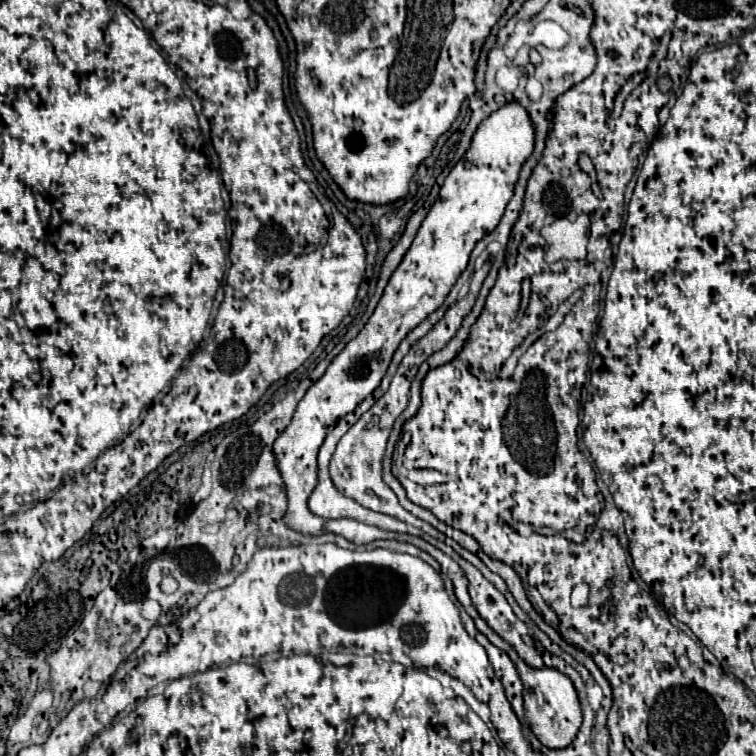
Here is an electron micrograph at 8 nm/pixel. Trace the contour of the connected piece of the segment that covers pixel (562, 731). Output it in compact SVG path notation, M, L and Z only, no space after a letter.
M448 568L446 570L446 576L452 580L454 584L454 594L456 598L460 600L460 604L466 608L466 612L472 616L476 628L500 650L504 650L510 660L514 662L520 678L522 678L522 684L524 684L524 710L526 710L526 720L530 722L530 728L534 732L534 736L548 748L566 748L578 734L578 728L582 724L582 710L580 710L580 702L578 702L578 694L576 694L576 688L572 684L572 680L558 672L556 668L532 668L528 666L524 660L520 660L520 656L516 654L516 650L504 642L482 618L480 614L476 612L476 608L472 606L472 600L468 596L468 580L462 572L462 568Z

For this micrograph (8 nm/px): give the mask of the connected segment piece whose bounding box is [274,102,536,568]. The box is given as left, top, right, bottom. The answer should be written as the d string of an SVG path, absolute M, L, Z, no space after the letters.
M518 102L502 106L498 112L490 114L480 122L470 148L446 176L440 188L440 200L434 202L428 216L424 218L410 250L402 258L400 266L394 270L388 286L384 288L384 294L374 314L370 316L366 326L358 332L358 336L352 338L346 344L346 348L332 360L324 376L310 386L310 390L298 402L290 426L276 438L274 454L288 492L288 514L284 520L296 532L314 536L334 532L354 544L368 544L378 538L406 540L426 550L430 556L434 556L442 568L448 568L448 564L452 562L450 556L426 544L422 538L410 534L388 532L378 526L370 526L352 518L324 520L310 512L308 496L314 492L318 484L316 458L326 434L336 426L340 416L354 412L356 406L378 388L388 370L392 354L396 352L398 344L406 338L406 334L442 306L450 288L454 286L458 276L466 270L476 242L482 240L488 232L492 232L502 220L504 208L512 198L514 184L518 182L520 168L534 150L534 138L536 138L536 126L528 110Z

